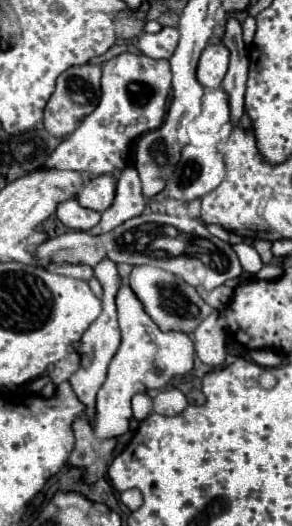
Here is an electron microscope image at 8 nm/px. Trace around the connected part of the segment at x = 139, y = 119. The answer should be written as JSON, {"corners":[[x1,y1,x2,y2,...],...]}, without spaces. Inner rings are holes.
{"corners":[[121,53,103,65,101,77,101,101,97,109,83,119,83,123,67,135,59,147,49,155,45,167,73,169,89,173,111,173,121,171,127,163,129,145,145,131,153,131,163,123,165,105,171,91,171,69,167,59,151,59,135,53],[131,81,143,83,149,89,145,105,135,105,129,97,127,85]]}

